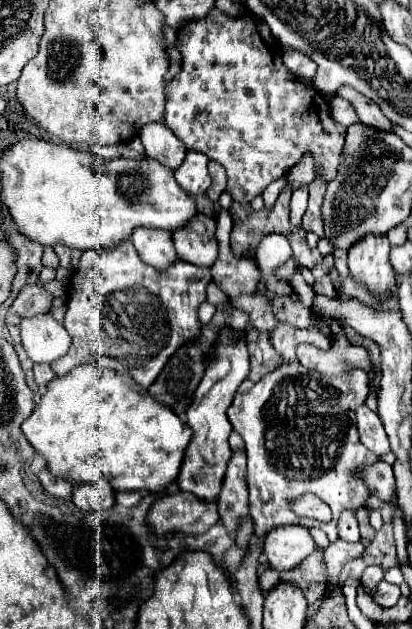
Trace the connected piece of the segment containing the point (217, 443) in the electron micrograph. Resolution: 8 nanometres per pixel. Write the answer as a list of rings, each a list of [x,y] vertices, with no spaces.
[[[243,338],[235,346],[219,346],[219,358],[215,358],[215,362],[211,362],[211,366],[205,370],[205,376],[193,394],[193,402],[187,408],[187,424],[193,430],[193,438],[185,450],[181,472],[177,476],[177,484],[181,490],[191,492],[197,498],[211,500],[221,490],[227,462],[231,456],[231,448],[227,442],[231,434],[231,424],[225,412],[239,384],[243,382],[247,374],[249,374],[249,354],[247,354]]]

